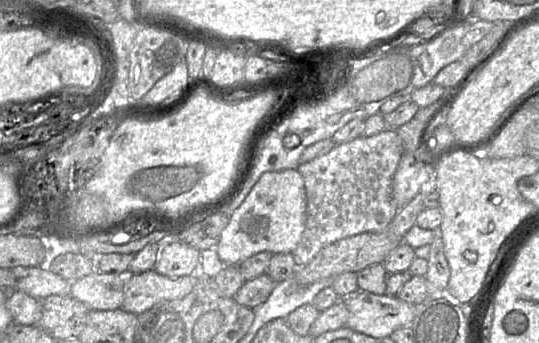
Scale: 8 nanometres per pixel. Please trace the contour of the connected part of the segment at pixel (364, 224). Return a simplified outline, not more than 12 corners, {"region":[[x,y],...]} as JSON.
{"region":[[396,129],[298,166],[297,268],[322,248],[382,232],[399,210]]}

